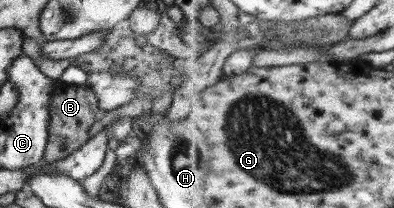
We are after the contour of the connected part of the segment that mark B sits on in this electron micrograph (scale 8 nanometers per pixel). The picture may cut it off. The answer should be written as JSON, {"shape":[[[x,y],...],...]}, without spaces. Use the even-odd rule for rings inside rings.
{"shape":[[[58,79],[53,80],[54,88],[49,96],[50,118],[47,126],[47,141],[43,150],[44,162],[52,162],[77,150],[77,148],[91,137],[88,128],[97,114],[97,98],[92,89],[84,85],[64,85]]]}

